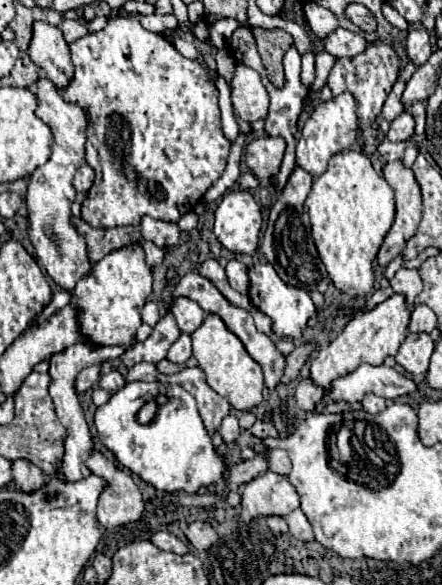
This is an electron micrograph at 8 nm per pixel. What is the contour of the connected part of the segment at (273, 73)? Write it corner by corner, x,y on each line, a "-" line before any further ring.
254,29
254,33
256,33
258,51
262,55
262,63
264,63
266,71
268,71
268,79
276,87
282,87
284,85
282,57
293,45
292,36
290,33
286,33
286,31
280,31
280,29
272,29
272,31

